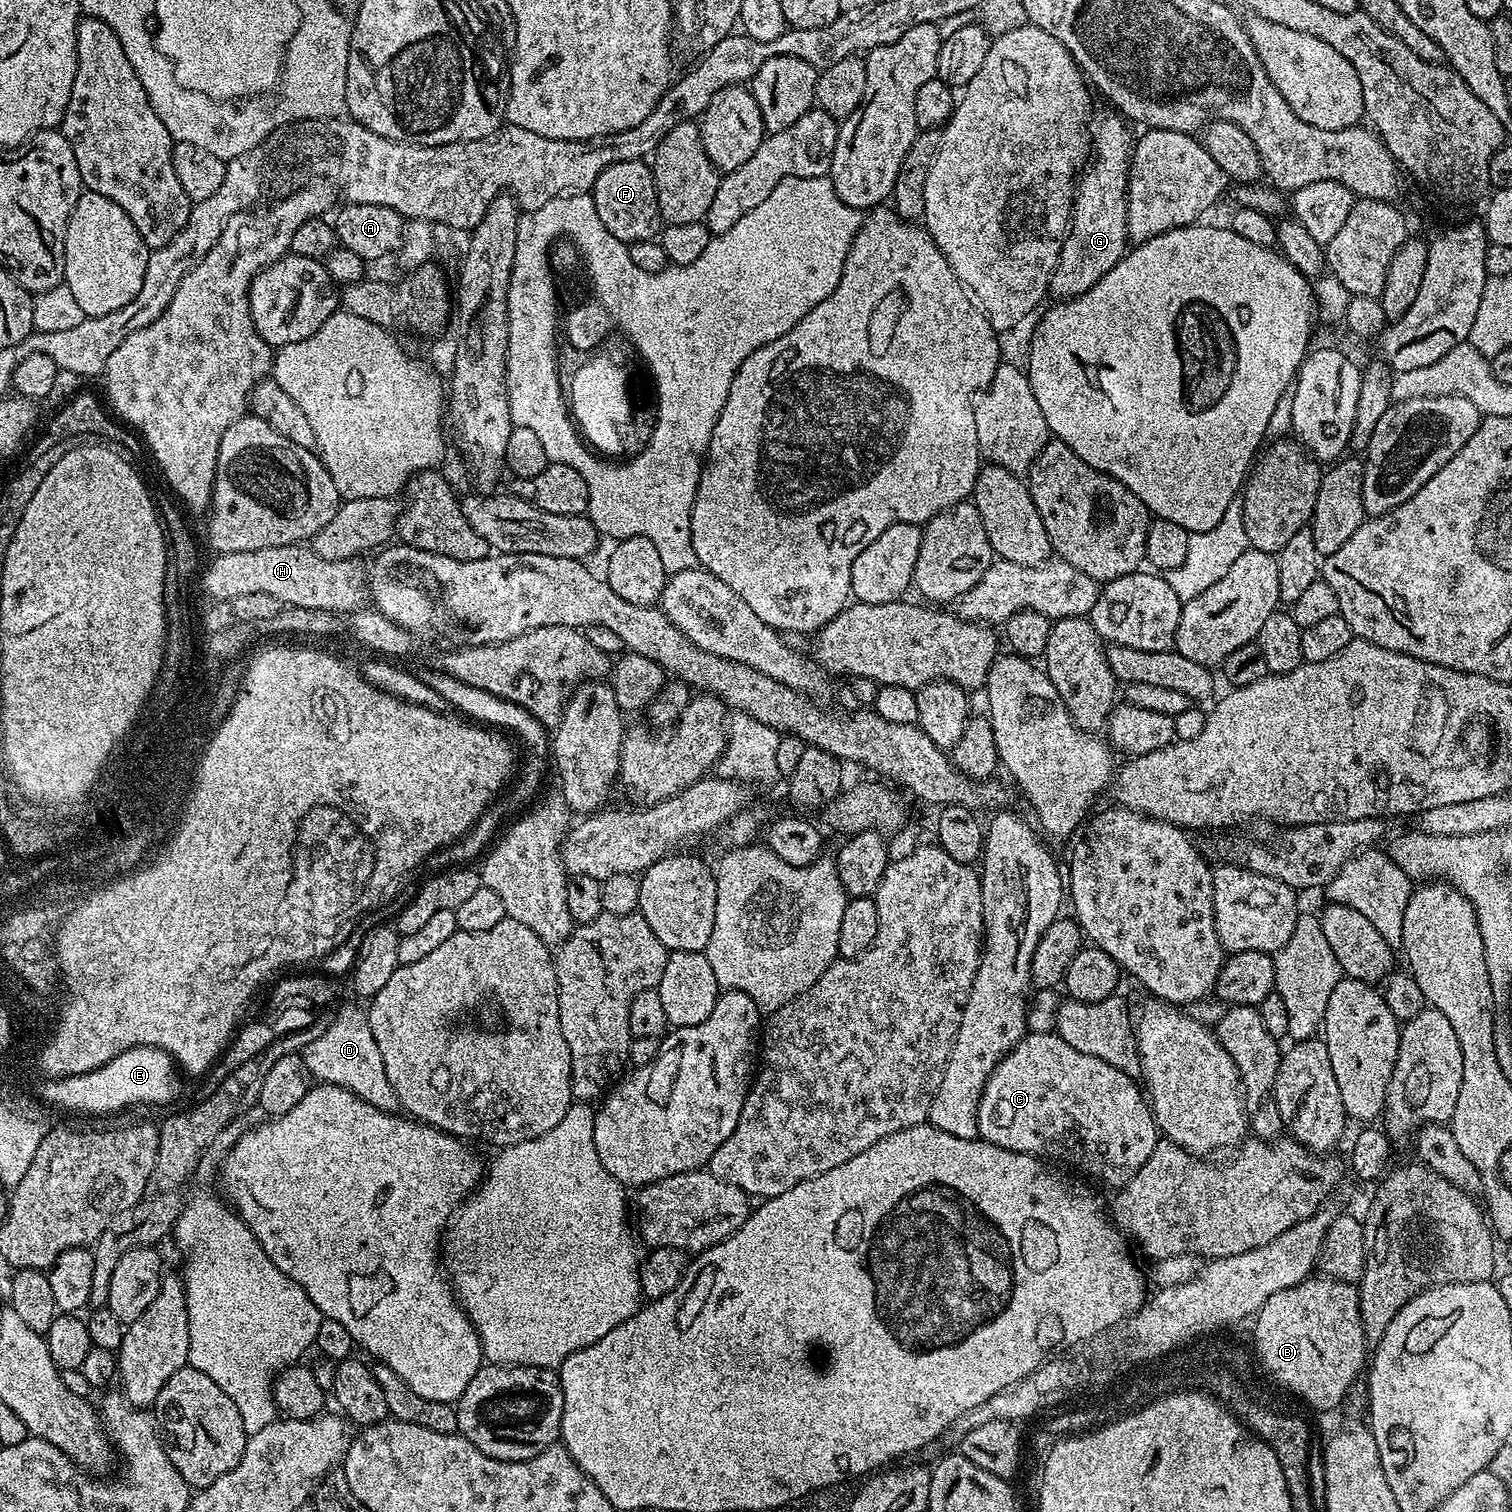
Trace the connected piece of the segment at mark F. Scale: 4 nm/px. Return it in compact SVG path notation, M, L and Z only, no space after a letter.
M642 160L614 162L598 174L590 193L594 210L602 218L602 226L614 234L623 244L629 245L643 240L656 240L662 231L658 210L658 194L654 186L651 163Z

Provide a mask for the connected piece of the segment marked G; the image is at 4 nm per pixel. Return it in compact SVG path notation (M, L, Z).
M1111 115L1097 122L1096 137L1090 140L1094 155L1078 176L1076 199L1072 202L1072 223L1068 226L1068 236L1064 239L1054 274L1048 283L1051 299L1056 302L1073 300L1086 294L1090 286L1114 270L1130 244L1126 226L1126 198L1128 163L1132 160L1134 136L1128 133L1129 125L1119 115Z

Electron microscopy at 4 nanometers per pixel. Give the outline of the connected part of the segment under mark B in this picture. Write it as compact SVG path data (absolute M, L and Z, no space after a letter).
M1323 1274L1303 1280L1298 1286L1270 1294L1256 1313L1254 1323L1254 1356L1258 1364L1260 1359L1261 1366L1286 1391L1301 1396L1310 1407L1320 1412L1338 1407L1365 1369L1370 1342L1364 1337L1356 1284L1333 1280Z

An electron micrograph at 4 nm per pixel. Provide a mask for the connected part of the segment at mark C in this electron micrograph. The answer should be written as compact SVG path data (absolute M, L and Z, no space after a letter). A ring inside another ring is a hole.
M1039 1030L1029 1031L1005 1054L1002 1062L994 1066L978 1102L976 1130L979 1139L994 1146L1039 1156L1045 1162L1069 1164L1109 1184L1112 1190L1123 1188L1138 1170L1142 1170L1142 1162L1150 1158L1158 1139L1152 1109L1141 1085L1133 1077L1110 1066L1110 1062L1102 1062L1102 1058L1066 1046L1060 1036Z

